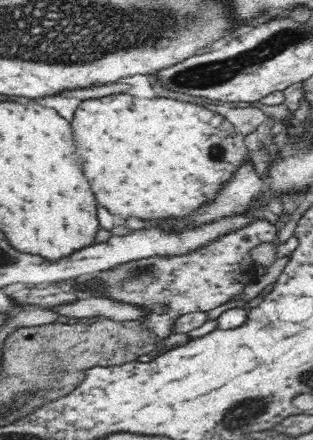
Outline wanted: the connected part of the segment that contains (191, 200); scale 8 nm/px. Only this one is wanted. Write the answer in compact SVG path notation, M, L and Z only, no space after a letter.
M122 92L89 99L79 103L71 125L77 151L83 159L83 173L95 193L95 199L123 219L187 215L191 209L213 197L219 185L229 179L231 172L243 160L251 158L243 142L244 135L226 117L201 105L169 97L141 99Z

